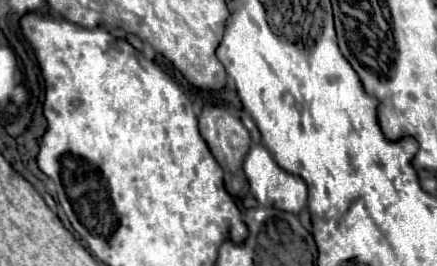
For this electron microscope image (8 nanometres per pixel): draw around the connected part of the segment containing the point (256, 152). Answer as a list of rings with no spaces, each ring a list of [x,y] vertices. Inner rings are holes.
[[[261,144],[251,146],[249,154],[245,156],[243,170],[245,170],[245,176],[249,180],[251,194],[255,196],[255,200],[259,204],[273,206],[273,208],[293,212],[293,214],[299,214],[307,206],[307,184],[299,176],[293,176],[293,174],[285,172],[283,168],[279,168],[265,146],[261,146]]]

